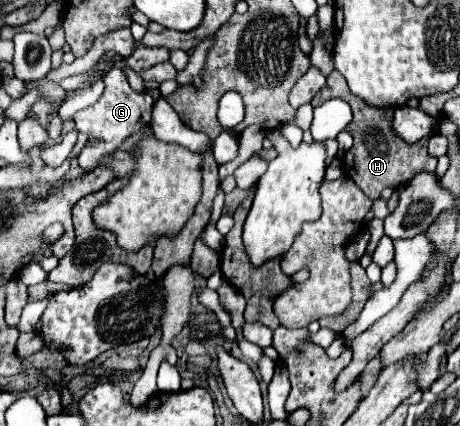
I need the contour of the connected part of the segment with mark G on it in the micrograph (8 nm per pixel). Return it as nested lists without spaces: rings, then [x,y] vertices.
[[[112,67],[106,77],[104,77],[104,93],[102,97],[88,109],[82,109],[74,115],[74,123],[76,127],[88,135],[88,141],[84,145],[84,149],[78,155],[79,166],[88,173],[92,169],[96,169],[104,159],[108,159],[132,133],[144,129],[150,125],[152,119],[152,97],[148,93],[136,93],[124,71],[118,71],[118,67]]]

